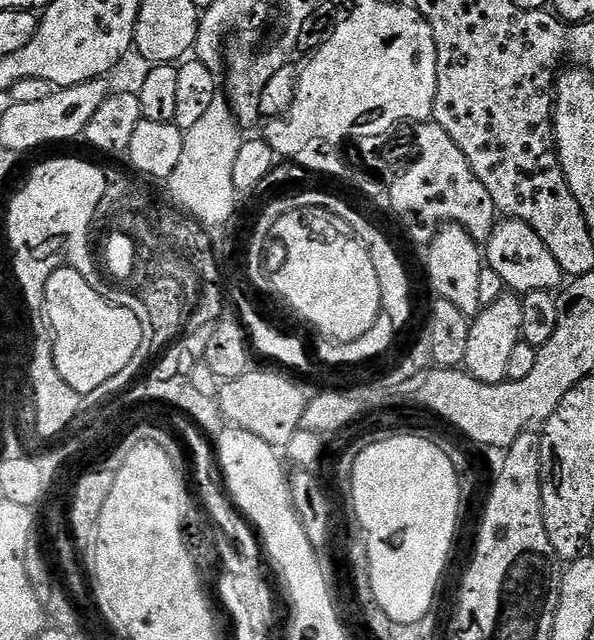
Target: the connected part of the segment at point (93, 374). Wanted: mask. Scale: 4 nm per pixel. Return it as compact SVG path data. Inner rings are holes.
M68 267L57 268L52 278L48 278L46 319L54 337L56 370L60 370L60 378L64 378L64 382L68 382L68 386L72 386L72 390L76 390L79 397L99 389L104 382L114 378L136 356L136 350L140 349L142 331L140 321L135 314L128 309L114 305L108 297L101 296L76 270Z

